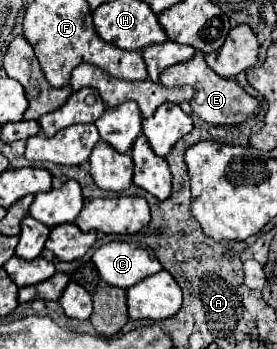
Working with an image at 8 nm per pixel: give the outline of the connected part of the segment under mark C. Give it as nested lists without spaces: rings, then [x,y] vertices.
[[[112,240],[100,246],[94,252],[92,262],[106,284],[124,290],[162,270],[160,260],[150,250],[136,242],[122,240]]]

